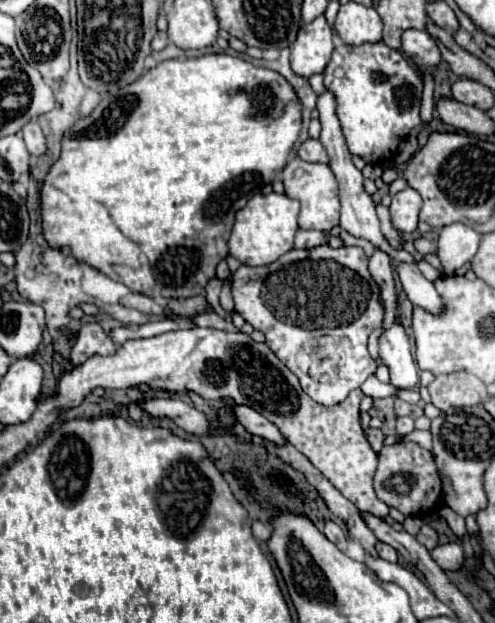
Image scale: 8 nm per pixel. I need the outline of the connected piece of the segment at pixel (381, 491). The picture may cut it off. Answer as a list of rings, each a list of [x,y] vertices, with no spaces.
[[[397,442],[391,446],[385,444],[381,448],[379,466],[373,476],[373,488],[379,500],[383,500],[389,508],[397,508],[405,516],[415,516],[419,512],[425,512],[441,500],[441,480],[433,456],[431,452],[419,448],[413,442]]]

